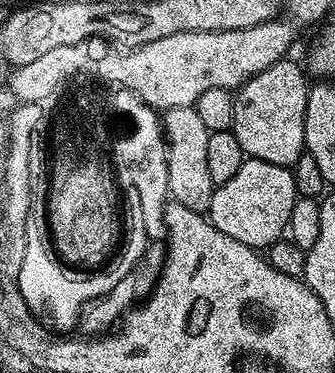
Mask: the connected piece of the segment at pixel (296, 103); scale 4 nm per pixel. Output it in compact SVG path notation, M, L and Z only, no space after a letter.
M289 57L281 59L271 65L271 69L255 73L255 77L246 79L236 88L232 130L235 137L239 137L239 145L248 158L293 169L301 155L306 153L303 121L307 117L307 97L311 83L305 80L306 68L302 64L301 68L291 60Z

